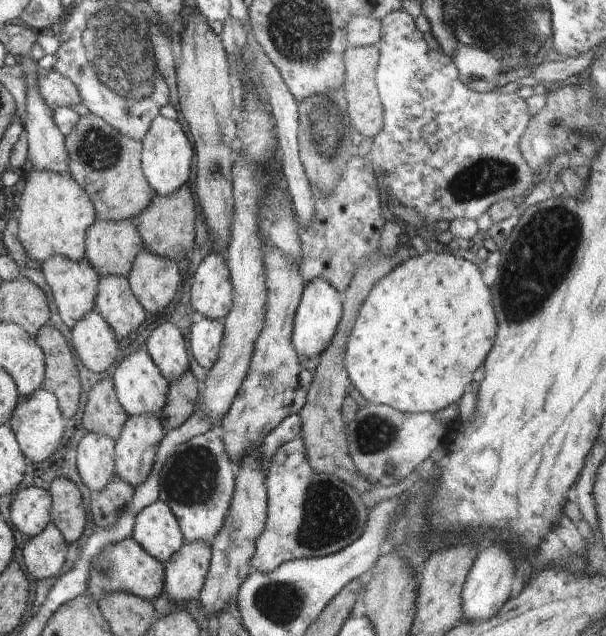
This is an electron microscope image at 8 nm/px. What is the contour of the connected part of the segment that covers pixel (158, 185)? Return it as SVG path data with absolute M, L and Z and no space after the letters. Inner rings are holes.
M158 115L158 118L152 120L152 124L150 124L141 143L141 169L144 178L150 184L150 188L156 192L156 195L170 196L178 188L182 188L184 184L188 183L194 147L177 119L168 119Z

